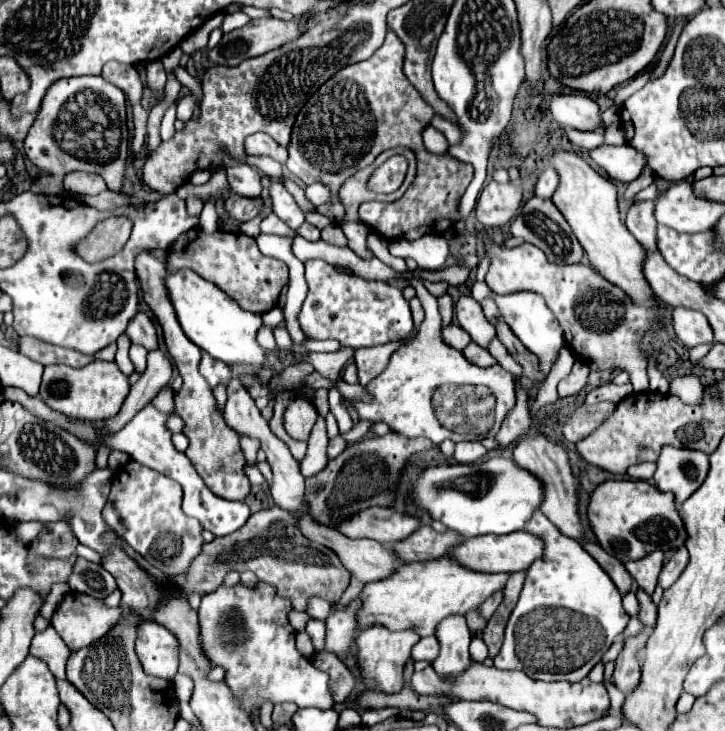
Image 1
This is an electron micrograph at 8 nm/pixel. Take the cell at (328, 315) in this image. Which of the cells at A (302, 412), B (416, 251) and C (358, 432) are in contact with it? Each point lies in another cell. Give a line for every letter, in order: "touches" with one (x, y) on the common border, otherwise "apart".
A: apart
B: apart
C: apart

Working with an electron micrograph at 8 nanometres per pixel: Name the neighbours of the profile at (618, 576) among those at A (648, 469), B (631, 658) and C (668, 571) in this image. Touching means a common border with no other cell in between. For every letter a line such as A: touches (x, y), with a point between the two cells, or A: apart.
A: apart
B: apart
C: apart

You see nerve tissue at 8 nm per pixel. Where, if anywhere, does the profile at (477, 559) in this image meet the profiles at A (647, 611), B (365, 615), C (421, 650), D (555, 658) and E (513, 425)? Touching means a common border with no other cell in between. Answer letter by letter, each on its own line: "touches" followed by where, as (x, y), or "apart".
A: apart
B: touches (477, 569)
C: apart
D: touches (544, 546)
E: apart

